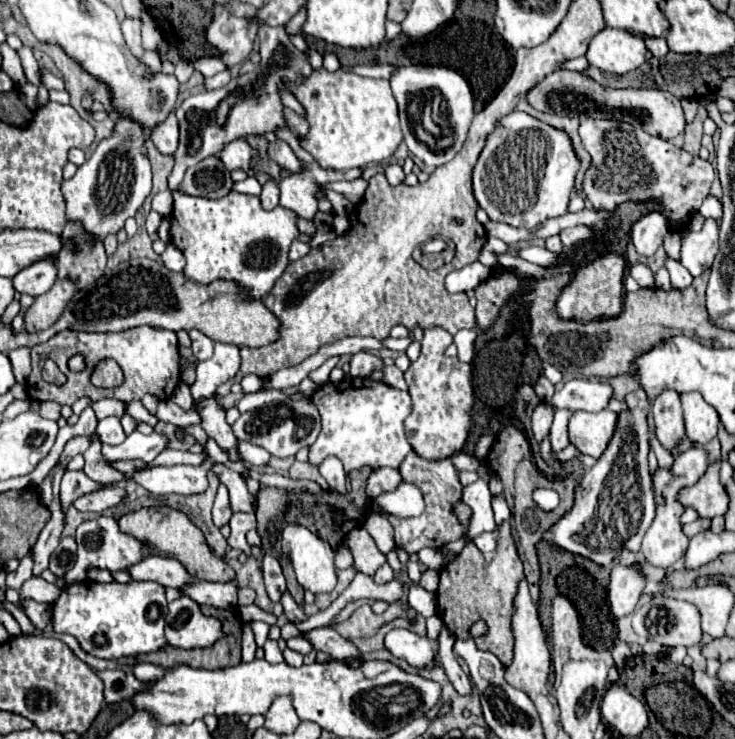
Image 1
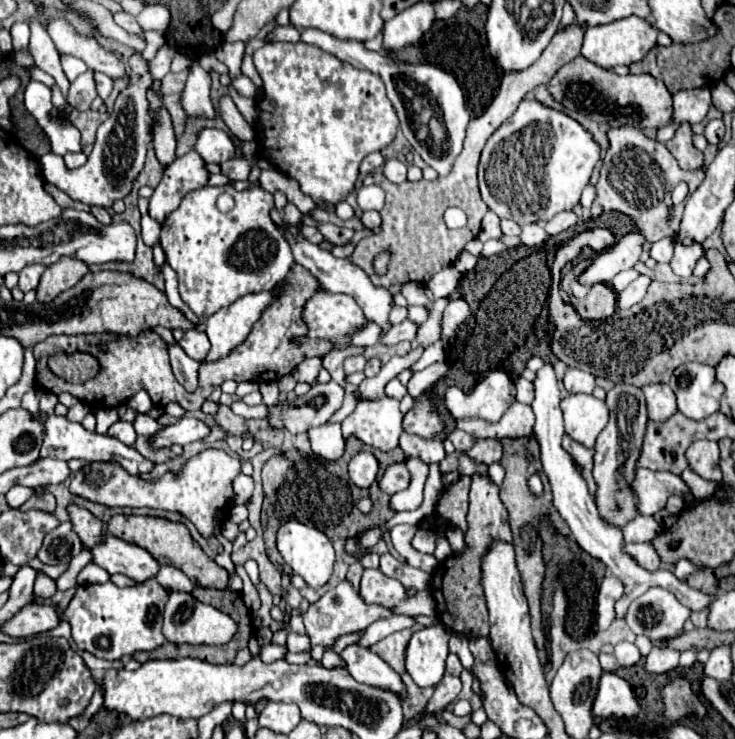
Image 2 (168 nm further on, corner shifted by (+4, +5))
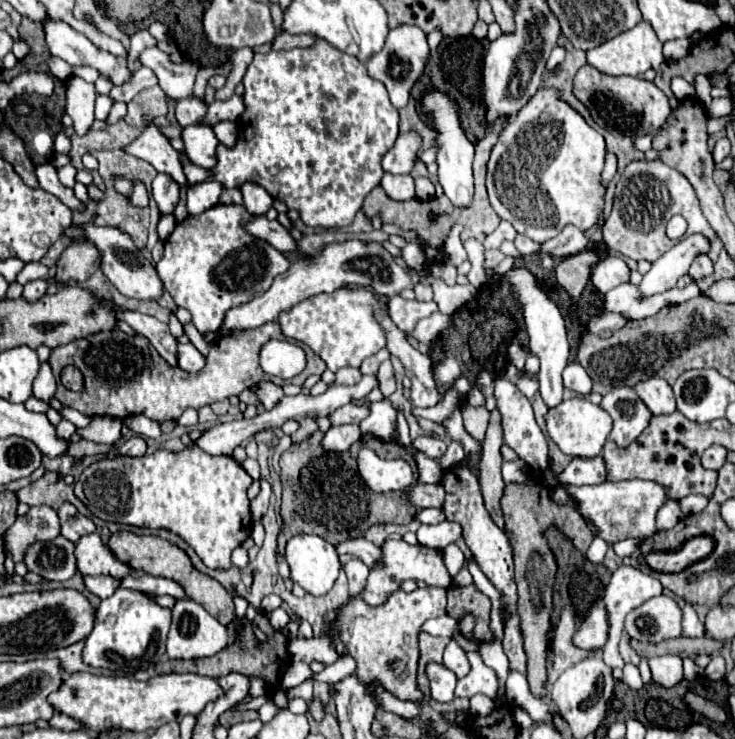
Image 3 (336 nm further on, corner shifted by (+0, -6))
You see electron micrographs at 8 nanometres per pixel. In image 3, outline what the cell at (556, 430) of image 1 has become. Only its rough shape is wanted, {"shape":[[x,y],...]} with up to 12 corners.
{"shape":[[574,457],[556,479],[570,485],[600,485],[606,481],[602,457]]}

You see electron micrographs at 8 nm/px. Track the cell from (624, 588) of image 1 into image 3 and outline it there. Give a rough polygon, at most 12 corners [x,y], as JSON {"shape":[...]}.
{"shape":[[596,603],[580,623],[574,643],[600,649],[608,641],[608,611]]}

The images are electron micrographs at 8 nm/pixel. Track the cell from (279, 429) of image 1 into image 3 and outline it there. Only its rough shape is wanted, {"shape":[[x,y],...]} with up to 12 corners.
{"shape":[[344,405],[328,415],[330,425],[360,423],[368,415],[362,407]]}

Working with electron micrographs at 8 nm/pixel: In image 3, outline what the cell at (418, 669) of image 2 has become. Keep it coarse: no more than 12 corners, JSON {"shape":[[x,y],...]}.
{"shape":[[430,661],[426,677],[434,701],[454,699],[456,675]]}

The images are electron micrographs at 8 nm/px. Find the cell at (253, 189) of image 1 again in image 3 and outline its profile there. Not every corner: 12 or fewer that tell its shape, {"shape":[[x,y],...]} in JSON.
{"shape":[[218,181],[194,183],[186,207],[200,215],[214,207],[224,187]]}

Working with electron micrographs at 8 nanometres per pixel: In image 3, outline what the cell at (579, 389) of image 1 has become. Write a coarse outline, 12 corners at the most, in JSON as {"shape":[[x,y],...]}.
{"shape":[[578,363],[566,365],[564,387],[578,395],[592,393],[592,379]]}

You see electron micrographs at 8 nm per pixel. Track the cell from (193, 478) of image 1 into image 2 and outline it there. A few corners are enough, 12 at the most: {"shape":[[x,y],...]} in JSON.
{"shape":[[50,414],[42,458],[114,460],[136,476],[152,462],[116,438]]}

